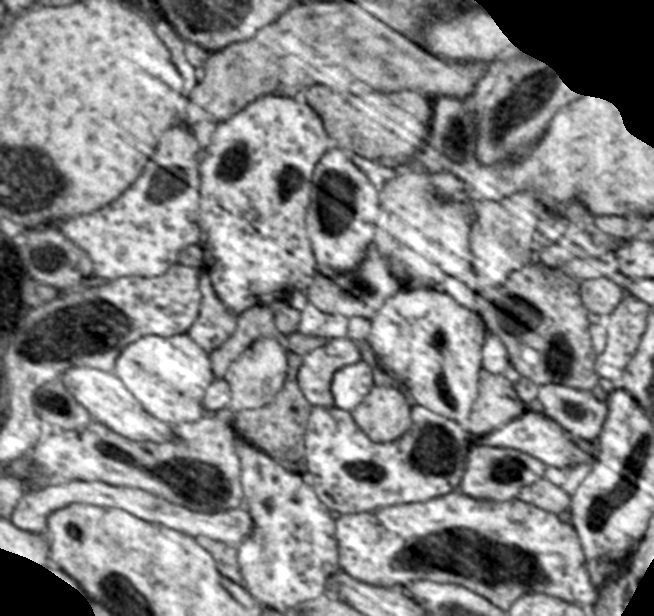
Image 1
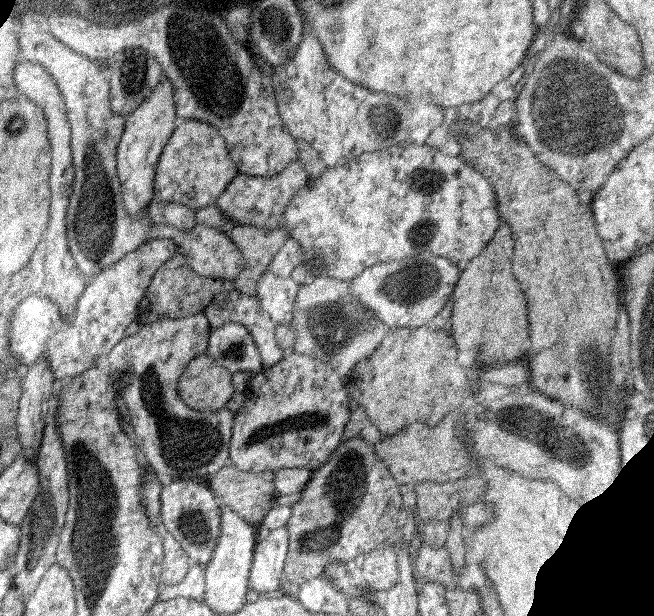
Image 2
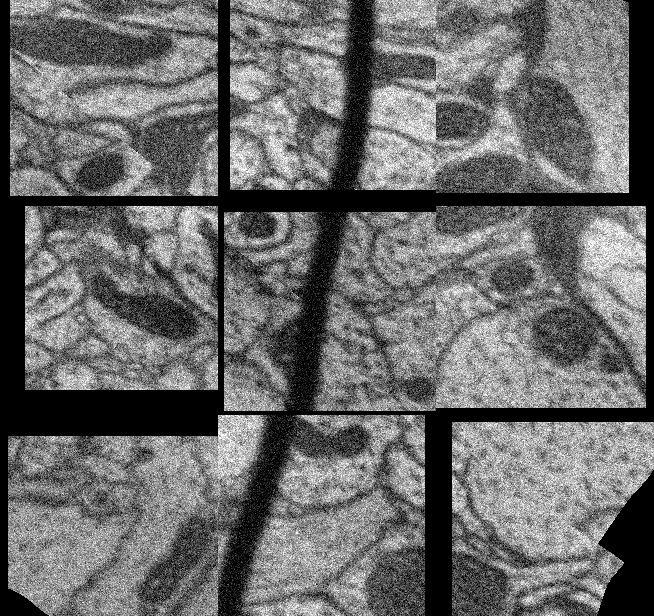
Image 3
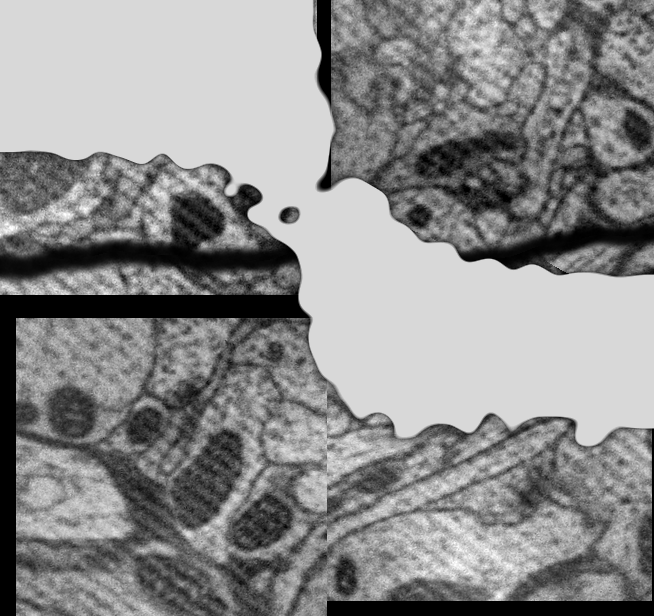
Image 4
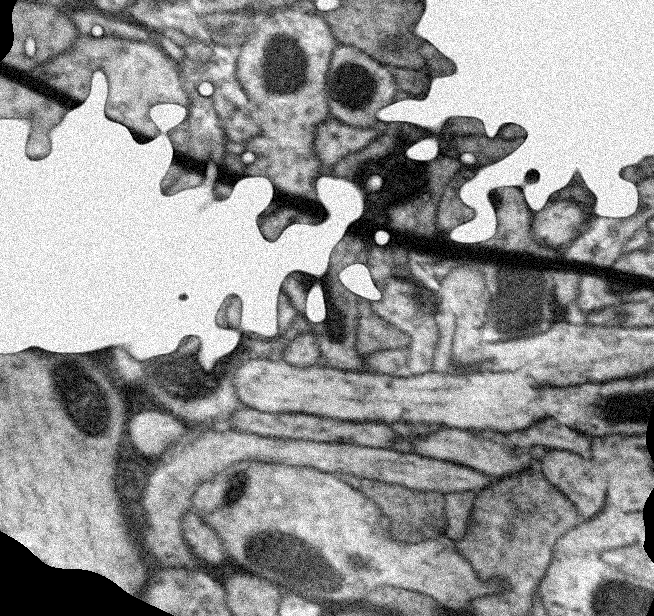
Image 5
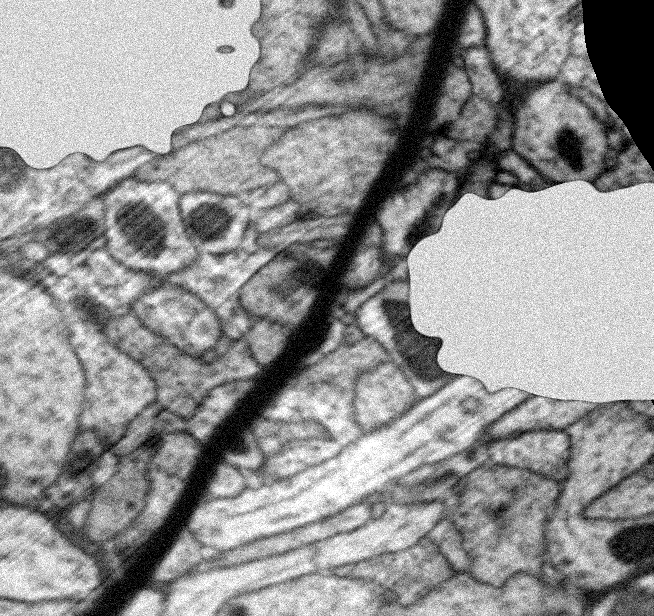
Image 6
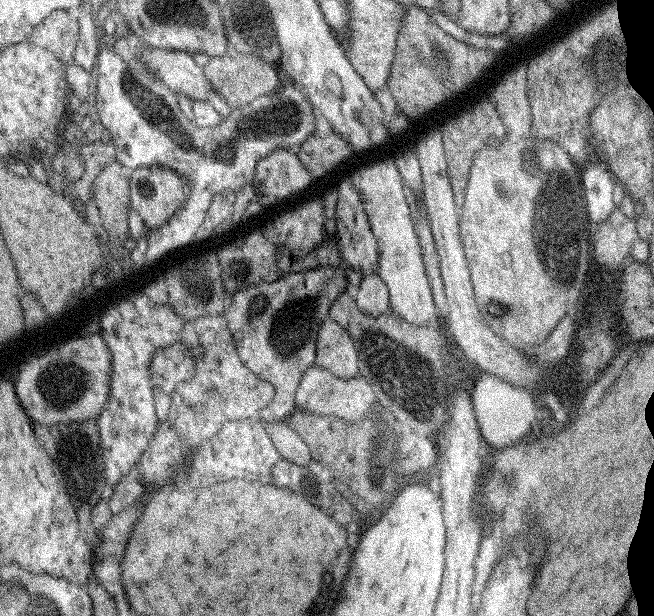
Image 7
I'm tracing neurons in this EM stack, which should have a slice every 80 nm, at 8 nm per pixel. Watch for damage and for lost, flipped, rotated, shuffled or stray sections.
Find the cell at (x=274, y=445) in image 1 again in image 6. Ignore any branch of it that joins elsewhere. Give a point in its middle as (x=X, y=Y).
(x=269, y=435)

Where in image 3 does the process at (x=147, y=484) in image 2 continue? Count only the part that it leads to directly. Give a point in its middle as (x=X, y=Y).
(x=125, y=101)

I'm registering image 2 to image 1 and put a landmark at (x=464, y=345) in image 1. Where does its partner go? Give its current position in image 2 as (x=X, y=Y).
(x=300, y=447)

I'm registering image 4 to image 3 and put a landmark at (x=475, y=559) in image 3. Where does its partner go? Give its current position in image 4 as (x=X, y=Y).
(x=40, y=211)

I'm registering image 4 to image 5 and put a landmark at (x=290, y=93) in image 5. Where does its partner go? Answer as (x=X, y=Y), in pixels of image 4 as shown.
(x=209, y=233)

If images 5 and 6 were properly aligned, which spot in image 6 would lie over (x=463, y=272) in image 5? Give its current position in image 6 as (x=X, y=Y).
(x=359, y=354)

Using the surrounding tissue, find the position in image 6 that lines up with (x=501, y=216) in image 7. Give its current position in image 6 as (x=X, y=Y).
(x=327, y=611)

